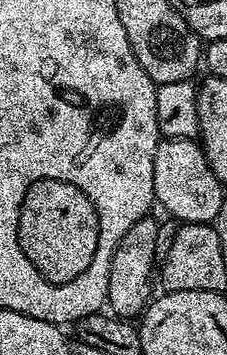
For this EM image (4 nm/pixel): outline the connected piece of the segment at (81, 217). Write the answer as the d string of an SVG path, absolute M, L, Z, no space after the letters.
M44 178L29 185L19 209L19 248L44 279L64 284L78 277L93 260L99 240L97 211L79 184Z

